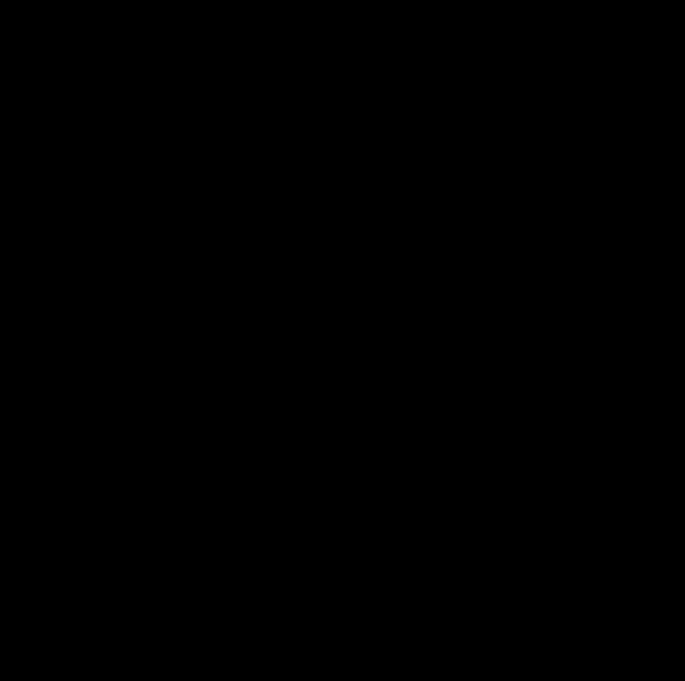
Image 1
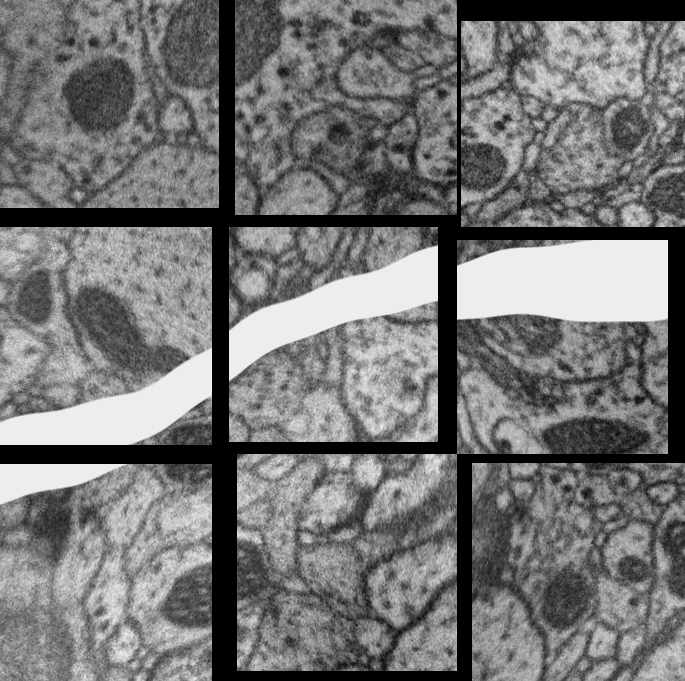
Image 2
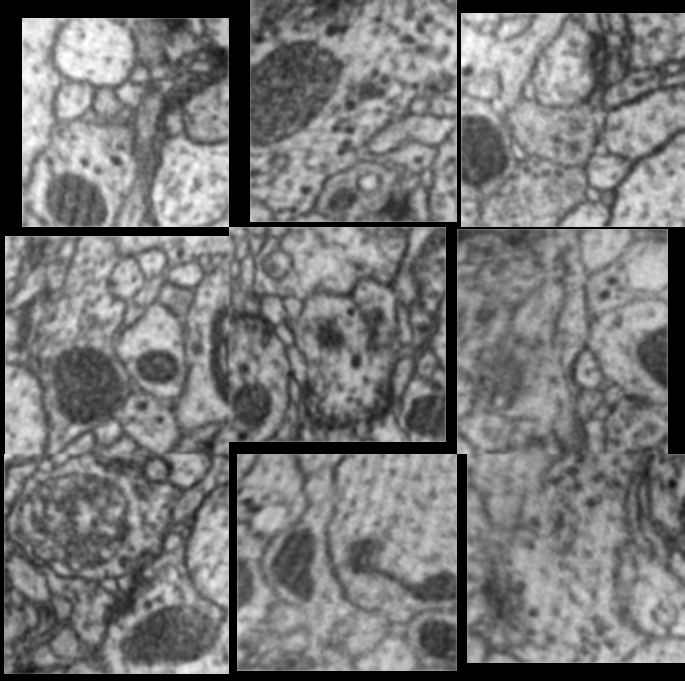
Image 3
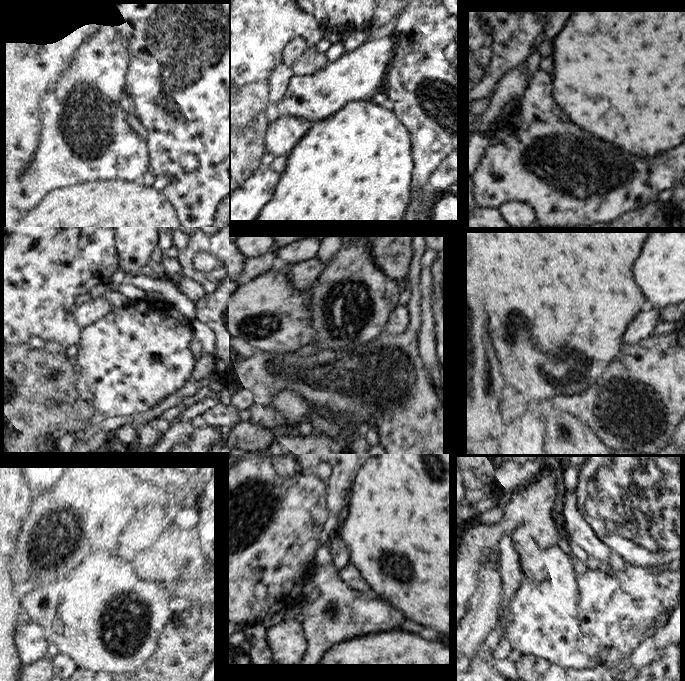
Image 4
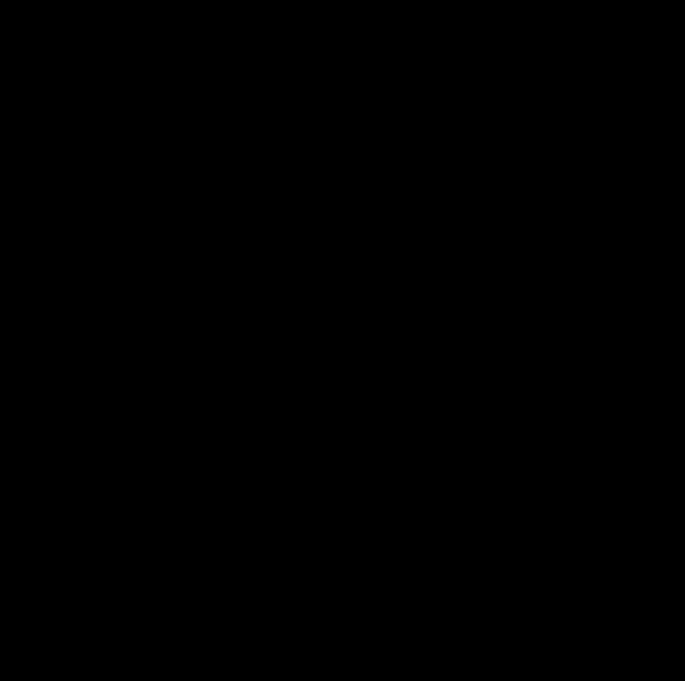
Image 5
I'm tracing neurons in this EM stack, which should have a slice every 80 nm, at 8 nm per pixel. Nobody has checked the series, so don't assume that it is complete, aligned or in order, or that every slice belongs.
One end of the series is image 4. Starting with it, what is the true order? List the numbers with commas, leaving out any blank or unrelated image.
4, 3, 2

